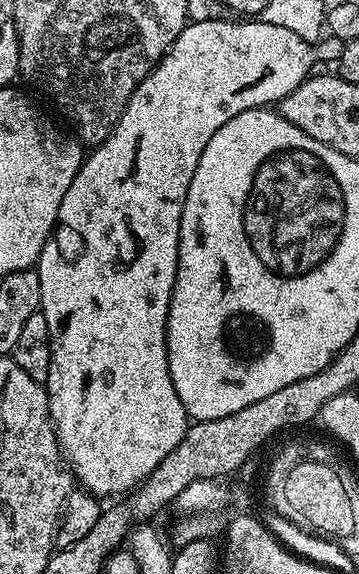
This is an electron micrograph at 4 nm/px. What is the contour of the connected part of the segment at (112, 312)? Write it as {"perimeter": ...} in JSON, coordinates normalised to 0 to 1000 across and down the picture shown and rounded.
{"perimeter":[[[627,31],[532,37],[515,42],[507,59],[482,73],[479,84],[437,111],[435,120],[373,157],[351,192],[329,206],[318,226],[304,237],[265,253],[237,270],[234,287],[217,296],[206,317],[195,317],[195,331],[184,331],[184,345],[173,345],[173,359],[162,359],[156,394],[134,413],[117,436],[97,474],[111,481],[109,542],[128,551],[128,568],[139,568],[139,652],[134,653],[134,720],[145,730],[145,747],[167,772],[189,814],[226,852],[242,854],[270,868],[312,864],[320,857],[357,861],[401,836],[507,770],[529,737],[524,716],[507,707],[507,693],[485,679],[485,666],[474,659],[468,636],[468,605],[462,603],[462,568],[474,519],[490,490],[496,470],[496,422],[501,420],[501,389],[507,366],[518,352],[518,338],[529,331],[529,310],[540,310],[540,296],[552,296],[552,275],[563,275],[563,261],[574,261],[574,247],[596,240],[596,233],[641,206],[674,199],[699,188],[741,188],[797,171],[841,141],[872,131],[869,110],[880,105],[880,91],[866,75],[847,71],[811,52],[788,45],[755,44],[733,31]]]}

